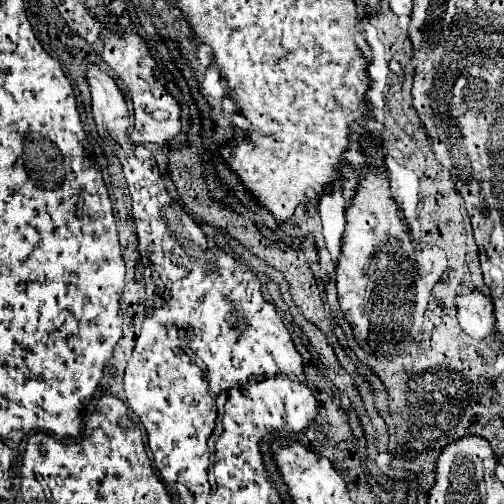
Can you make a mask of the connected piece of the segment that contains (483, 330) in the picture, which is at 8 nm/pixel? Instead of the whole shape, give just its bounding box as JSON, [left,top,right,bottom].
[455,290,495,340]

